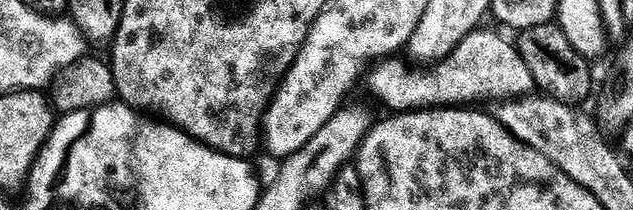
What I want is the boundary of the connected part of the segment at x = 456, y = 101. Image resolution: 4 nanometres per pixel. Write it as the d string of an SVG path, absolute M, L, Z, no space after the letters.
M483 30L472 31L447 57L430 69L423 69L427 71L420 75L411 75L408 79L399 75L395 84L391 84L392 64L383 61L370 72L369 80L373 86L379 87L380 97L395 113L416 109L459 109L464 105L473 105L469 103L483 103L486 99L519 101L530 96L536 86L518 46L512 40L510 43L509 40L502 39L495 31Z

